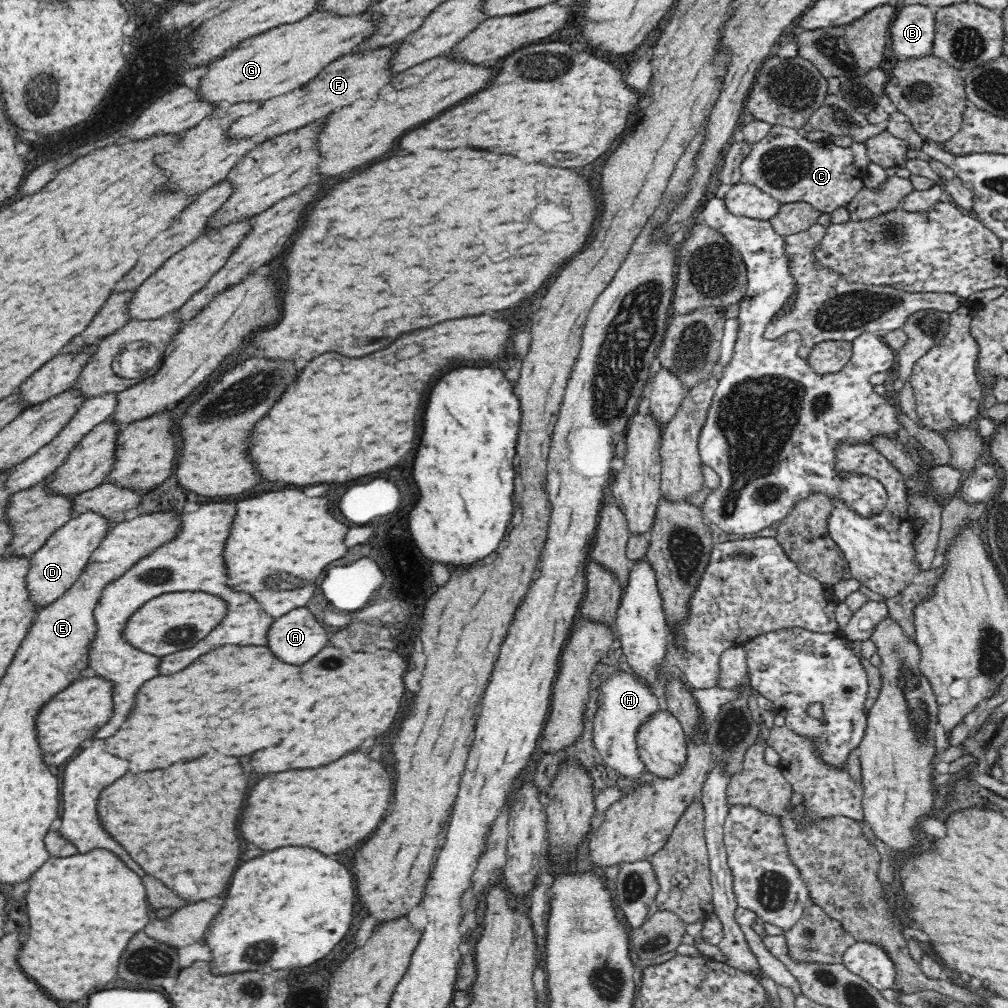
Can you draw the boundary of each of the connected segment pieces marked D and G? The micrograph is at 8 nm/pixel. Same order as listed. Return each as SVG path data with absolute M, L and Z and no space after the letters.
M96 513L73 516L64 523L64 526L56 529L44 546L37 549L28 560L30 564L26 572L26 589L36 612L52 604L76 582L80 573L86 568L91 554L98 548L110 527L108 519Z
M315 11L298 22L277 26L242 41L231 52L214 60L198 83L200 96L216 106L224 100L228 104L263 103L304 86L316 78L324 66L348 55L372 32L374 21L368 13L336 17L324 11Z

